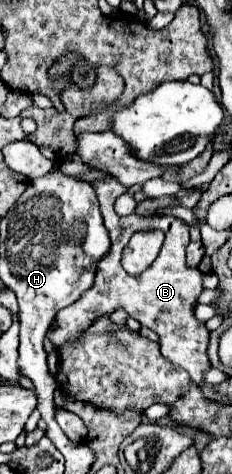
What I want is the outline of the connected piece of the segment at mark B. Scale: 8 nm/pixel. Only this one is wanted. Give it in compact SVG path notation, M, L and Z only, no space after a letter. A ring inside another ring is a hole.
M104 177L104 179L92 181L90 185L96 191L100 211L104 217L104 225L112 239L112 247L110 247L110 253L98 263L94 287L90 291L86 291L76 303L58 311L58 315L54 317L56 329L48 335L50 343L54 345L54 349L60 349L62 345L76 341L86 331L86 327L90 327L100 317L110 317L116 309L126 309L126 313L130 317L134 317L140 325L144 325L160 335L160 351L164 353L164 357L172 363L180 365L182 369L186 369L196 385L202 385L202 375L206 369L210 369L210 359L204 353L204 341L208 341L210 333L204 327L204 323L200 323L194 317L196 297L202 293L202 273L198 269L186 267L185 255L186 247L190 243L190 227L182 221L176 221L178 217L170 217L170 215L164 215L164 217L140 217L140 215L120 217L116 211L112 211L112 205L114 205L116 197L124 193L124 191L116 193L116 189L122 189L122 183L118 183L118 179L114 179L114 177ZM128 219L152 219L152 221L150 223L128 223ZM142 229L144 231L162 229L166 233L162 253L150 265L150 269L146 269L144 273L128 275L120 263L122 249L126 247L126 241L130 241L130 231L142 231Z

